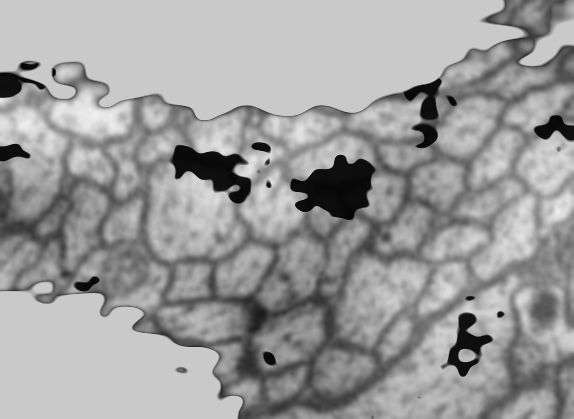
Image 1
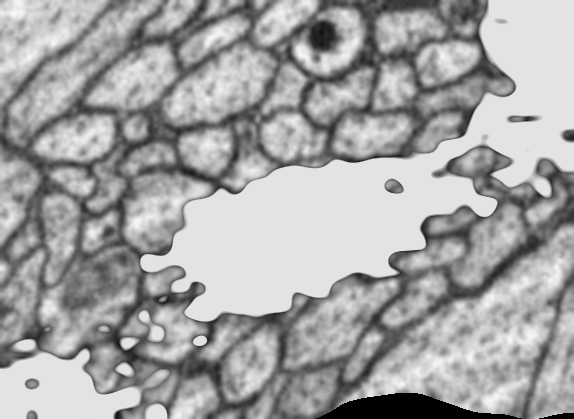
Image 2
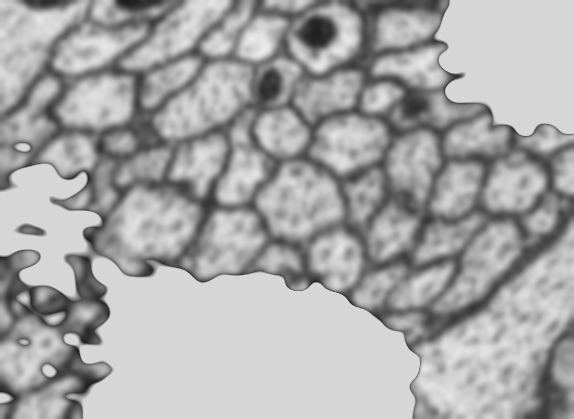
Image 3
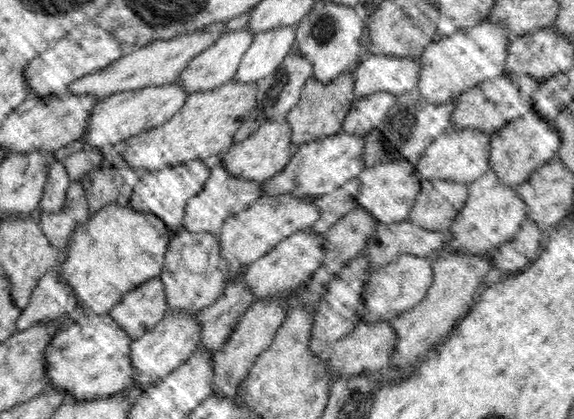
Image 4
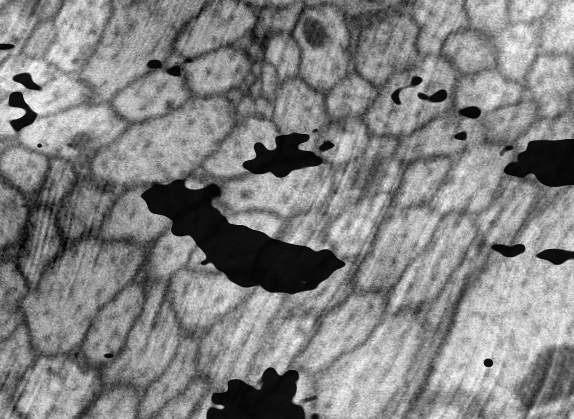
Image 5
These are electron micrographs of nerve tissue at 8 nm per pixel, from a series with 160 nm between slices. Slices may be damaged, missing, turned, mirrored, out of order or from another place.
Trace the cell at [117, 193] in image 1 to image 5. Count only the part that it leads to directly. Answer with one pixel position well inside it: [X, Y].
[44, 237]

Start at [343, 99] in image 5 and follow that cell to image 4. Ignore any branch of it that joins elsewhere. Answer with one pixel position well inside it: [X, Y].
[376, 73]

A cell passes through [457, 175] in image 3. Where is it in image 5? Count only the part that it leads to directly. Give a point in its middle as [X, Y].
[403, 237]

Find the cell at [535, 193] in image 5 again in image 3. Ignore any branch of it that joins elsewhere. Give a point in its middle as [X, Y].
[572, 167]

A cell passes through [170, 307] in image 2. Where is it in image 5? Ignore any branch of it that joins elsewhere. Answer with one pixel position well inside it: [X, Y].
[59, 388]

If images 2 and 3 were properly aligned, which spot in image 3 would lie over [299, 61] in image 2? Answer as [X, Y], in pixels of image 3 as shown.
[294, 60]

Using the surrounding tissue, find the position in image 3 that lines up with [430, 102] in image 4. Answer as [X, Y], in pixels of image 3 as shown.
[437, 101]

